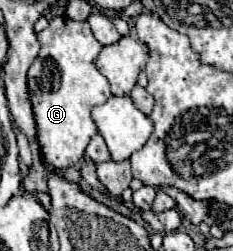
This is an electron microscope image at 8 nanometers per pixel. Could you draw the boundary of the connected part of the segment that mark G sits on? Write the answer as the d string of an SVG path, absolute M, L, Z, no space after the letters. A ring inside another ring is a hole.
M67 17L51 19L49 27L37 33L37 39L41 51L27 73L37 129L35 141L39 141L39 151L43 153L43 165L49 169L67 169L83 159L85 147L97 135L91 109L103 105L103 101L111 97L107 79L95 69L95 59L103 47L93 37L87 21L73 21Z

